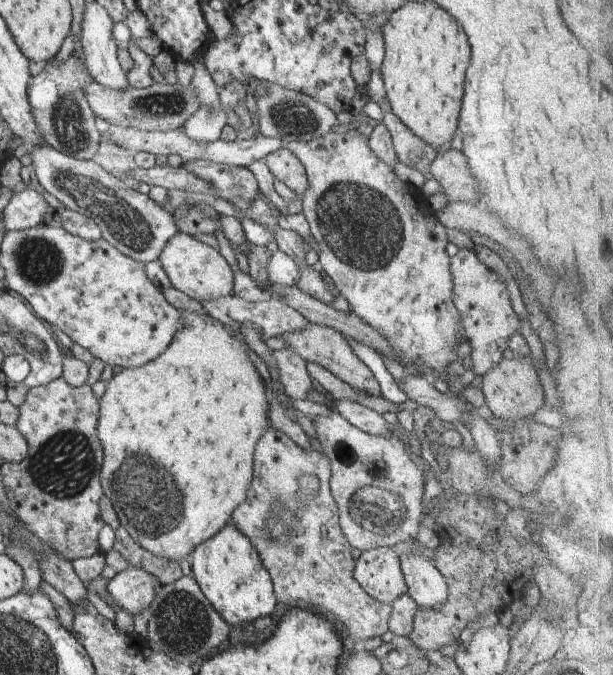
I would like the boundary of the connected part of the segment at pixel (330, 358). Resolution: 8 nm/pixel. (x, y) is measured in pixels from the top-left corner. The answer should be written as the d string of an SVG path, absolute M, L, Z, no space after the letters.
M311 324L304 330L286 333L282 337L287 341L286 347L297 352L306 362L317 362L354 389L364 390L370 395L382 396L380 385L370 368L356 356L345 336L336 329Z

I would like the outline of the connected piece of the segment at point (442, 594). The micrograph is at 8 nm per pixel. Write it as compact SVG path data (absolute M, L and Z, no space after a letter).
M420 551L402 553L399 557L407 593L418 606L432 608L443 605L449 598L448 578L436 568L434 561Z

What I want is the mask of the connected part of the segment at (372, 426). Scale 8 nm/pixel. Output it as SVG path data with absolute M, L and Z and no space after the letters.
M340 399L334 402L339 413L350 424L356 426L364 432L369 432L373 435L385 435L390 431L390 424L381 414L370 409L357 401L350 399Z

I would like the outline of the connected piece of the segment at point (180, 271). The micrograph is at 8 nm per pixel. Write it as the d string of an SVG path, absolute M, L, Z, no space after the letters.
M177 230L174 236L164 245L157 260L160 261L164 272L170 279L171 286L178 288L178 290L199 302L233 294L234 273L226 259L222 257L220 251L202 243L191 234Z

